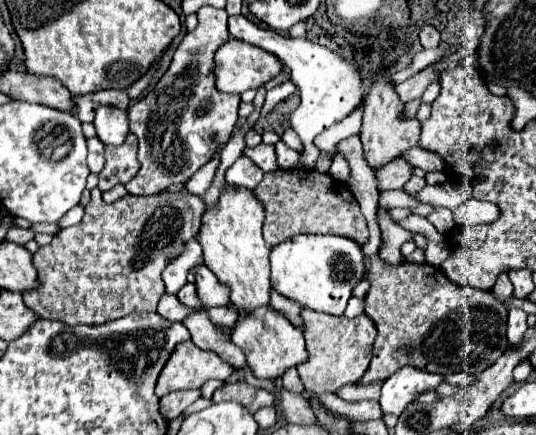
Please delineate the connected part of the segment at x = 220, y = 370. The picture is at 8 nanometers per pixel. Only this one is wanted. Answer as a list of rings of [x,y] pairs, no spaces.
[[[191,340],[175,346],[157,380],[155,394],[161,398],[175,390],[201,388],[207,380],[227,380],[233,374],[233,366],[217,358],[211,350],[197,348]]]

